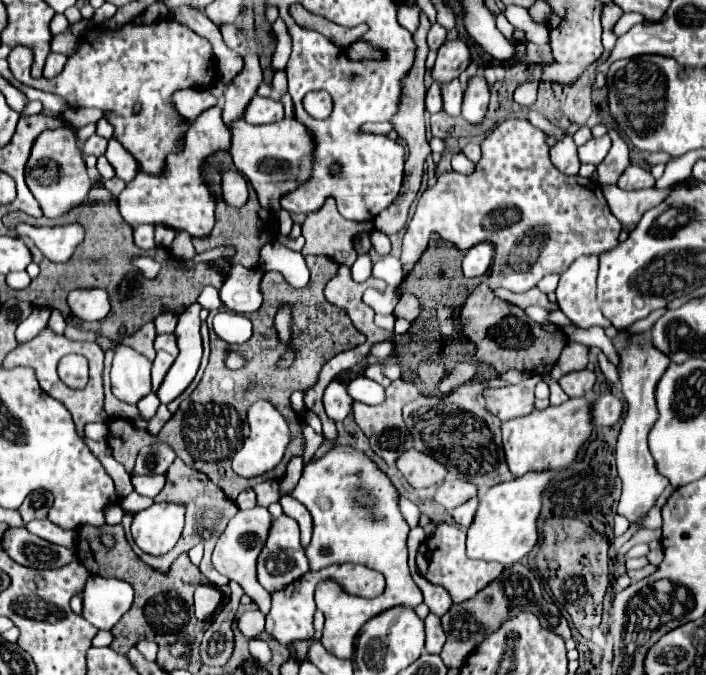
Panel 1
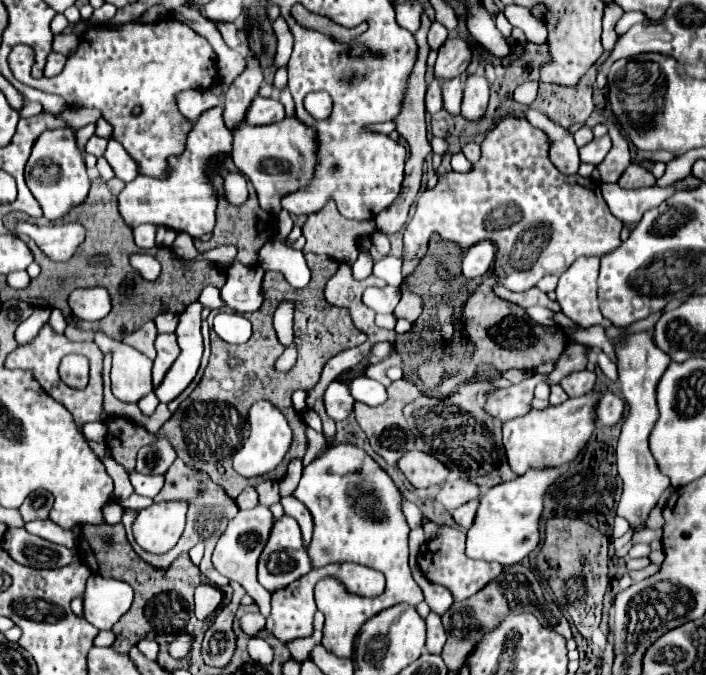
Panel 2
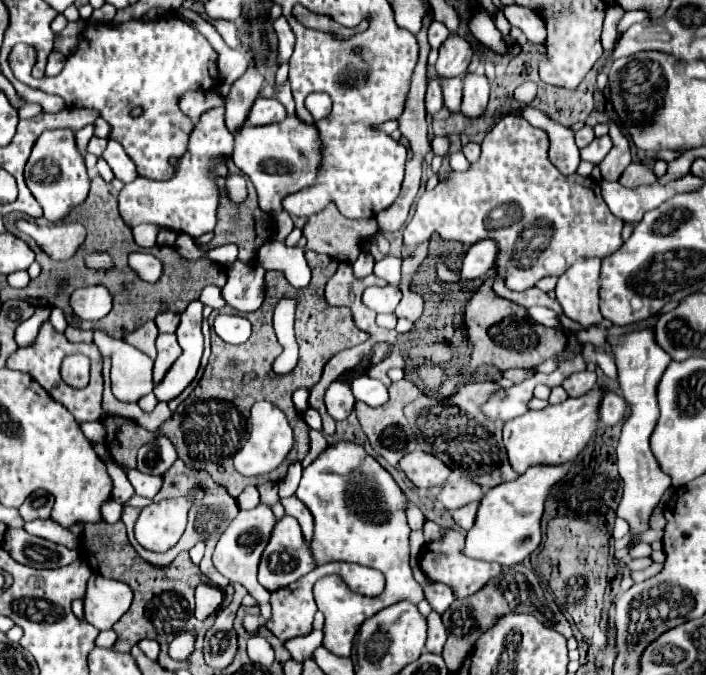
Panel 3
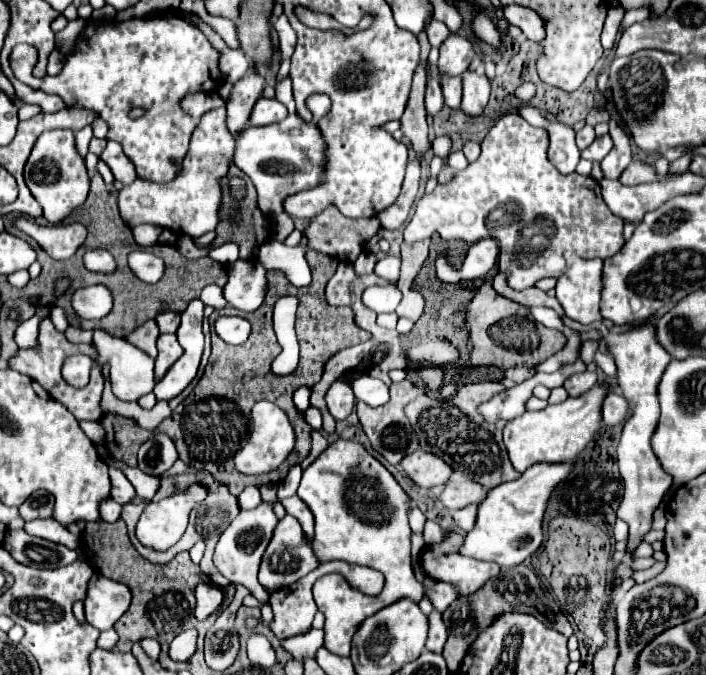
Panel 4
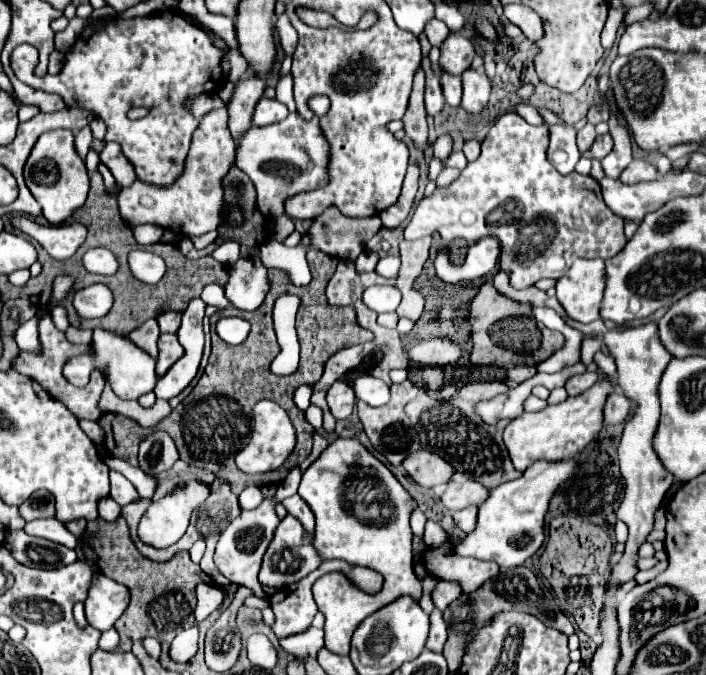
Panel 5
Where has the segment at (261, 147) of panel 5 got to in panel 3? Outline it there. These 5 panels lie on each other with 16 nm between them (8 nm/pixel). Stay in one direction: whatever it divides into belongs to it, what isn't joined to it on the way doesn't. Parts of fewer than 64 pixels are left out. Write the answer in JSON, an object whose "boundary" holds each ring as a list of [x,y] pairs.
{"boundary":[[[286,116],[282,122],[268,126],[244,124],[240,132],[234,132],[232,160],[252,180],[260,208],[268,214],[280,214],[286,194],[308,188],[314,182],[320,164],[320,138],[314,126],[304,124],[296,116]]]}

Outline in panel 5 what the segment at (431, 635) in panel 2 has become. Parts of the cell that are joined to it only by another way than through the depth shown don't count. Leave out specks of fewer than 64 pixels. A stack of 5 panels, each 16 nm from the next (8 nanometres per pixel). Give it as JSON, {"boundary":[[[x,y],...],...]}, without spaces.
{"boundary":[[[432,610],[430,614],[430,634],[426,640],[426,648],[432,652],[442,652],[442,646],[446,642],[446,624],[442,620],[440,610]]]}

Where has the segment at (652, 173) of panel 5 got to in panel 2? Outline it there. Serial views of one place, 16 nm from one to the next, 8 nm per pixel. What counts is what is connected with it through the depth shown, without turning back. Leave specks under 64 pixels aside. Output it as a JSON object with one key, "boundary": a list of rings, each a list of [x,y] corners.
{"boundary":[[[630,164],[624,174],[620,176],[618,184],[622,188],[648,188],[652,184],[656,184],[656,178],[652,176],[652,172],[646,166],[638,166],[638,164]]]}

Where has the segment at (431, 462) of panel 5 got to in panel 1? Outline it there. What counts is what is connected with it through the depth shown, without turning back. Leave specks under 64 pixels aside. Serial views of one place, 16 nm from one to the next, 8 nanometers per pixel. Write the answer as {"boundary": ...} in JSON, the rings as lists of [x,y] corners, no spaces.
{"boundary":[[[406,450],[396,460],[396,468],[412,488],[436,486],[446,476],[446,468],[442,464],[438,464],[434,458],[418,450]]]}

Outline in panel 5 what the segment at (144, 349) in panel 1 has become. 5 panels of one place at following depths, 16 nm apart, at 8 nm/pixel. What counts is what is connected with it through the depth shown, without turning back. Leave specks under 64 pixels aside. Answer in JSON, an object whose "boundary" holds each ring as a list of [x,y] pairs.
{"boundary":[[[152,318],[146,324],[142,324],[140,328],[136,328],[134,332],[128,334],[128,340],[132,340],[138,348],[142,348],[144,352],[148,352],[152,358],[158,356],[158,348],[156,348],[156,340],[158,340],[158,322]]]}

